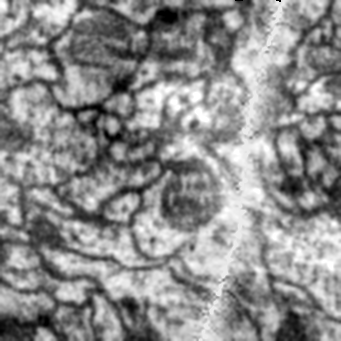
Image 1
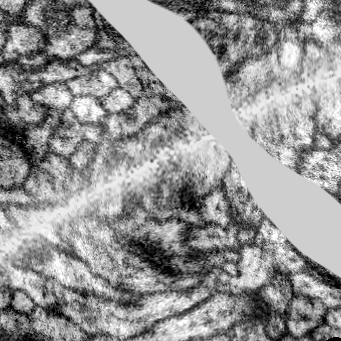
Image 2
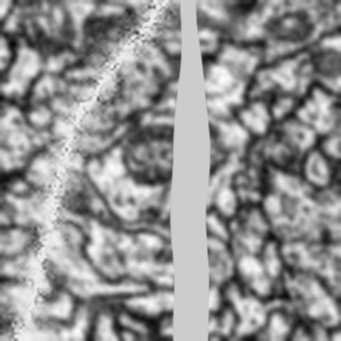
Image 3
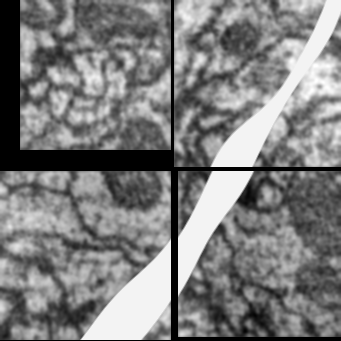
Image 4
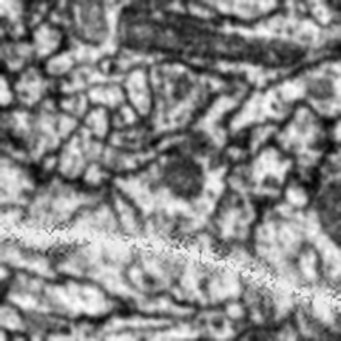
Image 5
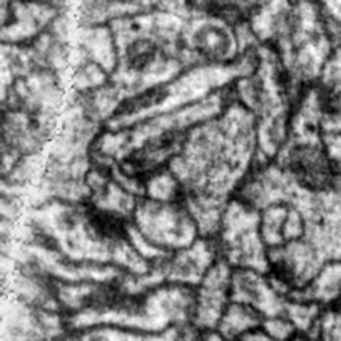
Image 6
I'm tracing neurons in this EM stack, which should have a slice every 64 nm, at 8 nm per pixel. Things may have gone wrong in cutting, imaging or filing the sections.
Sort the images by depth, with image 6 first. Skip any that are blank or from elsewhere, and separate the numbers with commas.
6, 2, 5, 3, 4, 1

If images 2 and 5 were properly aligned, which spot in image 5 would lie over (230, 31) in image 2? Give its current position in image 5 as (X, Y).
(197, 83)

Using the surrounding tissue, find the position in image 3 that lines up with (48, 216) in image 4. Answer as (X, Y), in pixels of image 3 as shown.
(72, 197)

